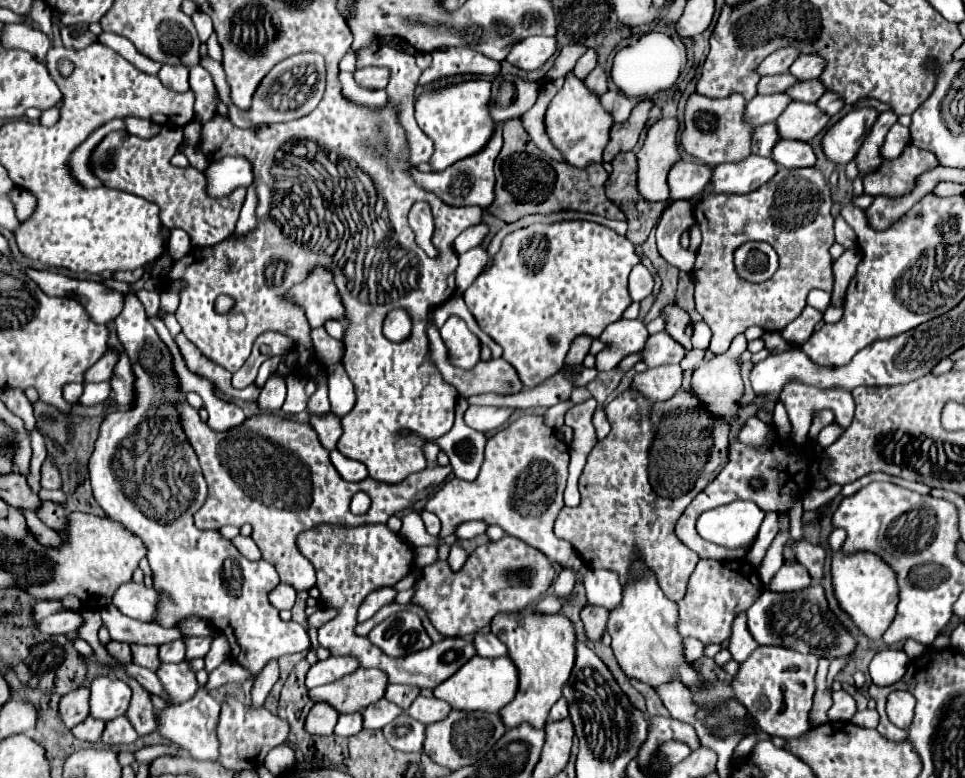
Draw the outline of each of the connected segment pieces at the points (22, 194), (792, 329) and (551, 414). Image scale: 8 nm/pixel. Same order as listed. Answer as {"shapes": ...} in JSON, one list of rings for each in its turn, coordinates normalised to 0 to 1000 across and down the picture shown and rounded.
{"shapes":[[[[13,239],[9,244],[9,257],[16,265],[16,275],[20,283],[32,280],[34,278],[34,267],[38,265],[38,257],[28,247],[28,244],[18,244],[18,239]]],[[[836,393],[828,409],[824,409],[818,419],[813,419],[813,424],[809,424],[809,432],[820,440],[820,442],[830,442],[838,437],[838,429],[842,427],[845,416],[853,411],[855,398],[847,398],[842,393]]],[[[579,517],[577,522],[571,522],[571,524],[567,524],[567,530],[563,532],[563,537],[565,537],[565,545],[569,548],[569,550],[581,550],[583,548],[583,535],[585,535],[585,530],[588,530],[588,524],[592,522],[592,517]]]]}

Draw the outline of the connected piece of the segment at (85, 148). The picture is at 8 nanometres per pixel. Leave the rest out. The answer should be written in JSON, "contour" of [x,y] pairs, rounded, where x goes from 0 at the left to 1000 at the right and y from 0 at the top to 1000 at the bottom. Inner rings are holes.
{"contour":[[[117,154],[117,157],[111,157],[109,162],[103,162],[96,172],[92,172],[92,177],[88,177],[88,183],[76,193],[76,203],[72,203],[72,219],[74,219],[75,226],[88,242],[101,242],[106,238],[105,231],[101,229],[92,212],[92,198],[94,193],[107,180],[109,172],[117,170],[117,167],[127,167],[130,159],[127,154]]]}

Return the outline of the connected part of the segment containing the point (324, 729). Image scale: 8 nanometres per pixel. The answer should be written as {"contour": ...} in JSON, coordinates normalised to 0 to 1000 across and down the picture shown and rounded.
{"contour":[[[328,902],[316,925],[316,938],[326,946],[343,946],[349,931],[349,923],[351,923],[351,915],[345,907],[337,902]]]}

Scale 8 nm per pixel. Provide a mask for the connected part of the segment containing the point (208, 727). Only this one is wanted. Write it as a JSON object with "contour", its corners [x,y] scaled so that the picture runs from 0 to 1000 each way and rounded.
{"contour":[[[206,861],[203,865],[206,877],[206,889],[183,907],[173,907],[163,915],[163,941],[173,949],[175,954],[183,956],[190,967],[198,969],[202,977],[225,977],[227,974],[227,954],[223,946],[223,933],[227,925],[227,905],[212,889],[212,879],[216,875],[217,865]]]}

